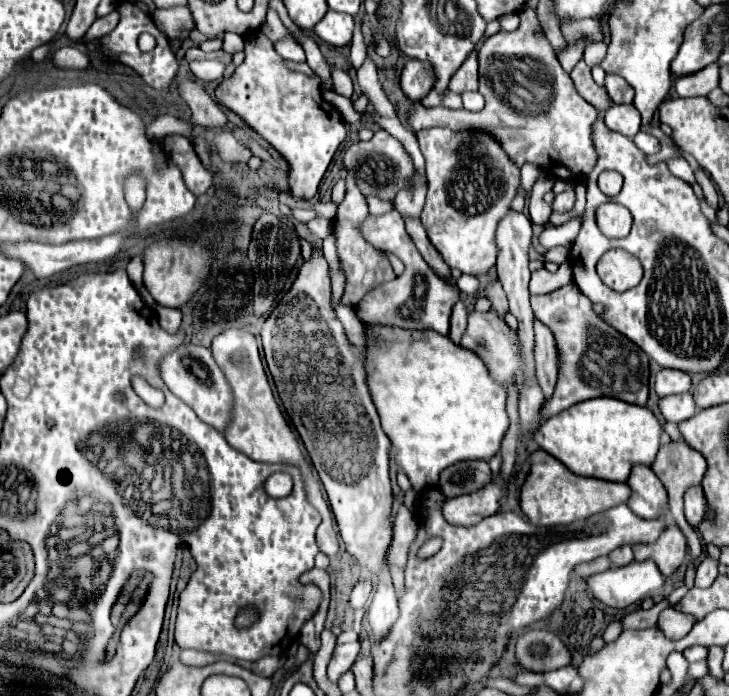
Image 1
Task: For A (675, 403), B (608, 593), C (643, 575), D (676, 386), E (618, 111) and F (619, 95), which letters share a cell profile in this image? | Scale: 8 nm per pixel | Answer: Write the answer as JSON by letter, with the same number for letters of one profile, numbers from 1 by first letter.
{"A":1,"B":2,"C":2,"D":3,"E":4,"F":5}

